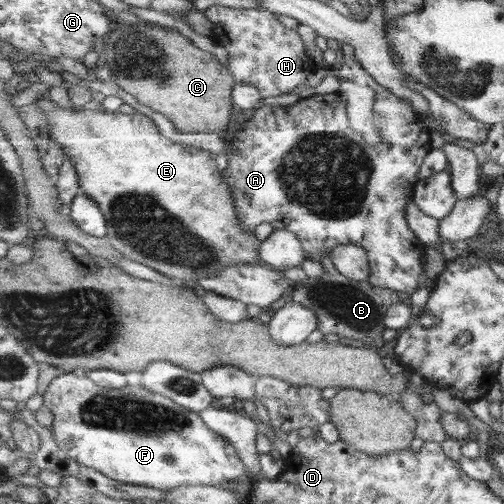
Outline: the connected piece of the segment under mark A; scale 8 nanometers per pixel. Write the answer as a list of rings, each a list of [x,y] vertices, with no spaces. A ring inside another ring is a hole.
[[[343,43],[339,47],[343,51],[343,62],[335,74],[341,84],[349,80],[359,86],[369,86],[375,92],[373,130],[379,136],[379,146],[367,144],[364,135],[349,124],[347,99],[341,90],[333,94],[312,94],[289,106],[265,105],[255,110],[249,128],[239,132],[237,140],[233,141],[234,152],[229,154],[229,166],[221,170],[221,175],[229,181],[229,187],[233,187],[240,222],[247,232],[263,222],[269,222],[274,229],[287,229],[301,241],[305,258],[316,261],[323,258],[323,253],[333,252],[337,245],[362,246],[369,257],[369,284],[412,293],[427,280],[426,246],[409,228],[407,204],[414,198],[421,164],[433,148],[431,130],[407,100],[381,86],[361,67],[351,45]]]

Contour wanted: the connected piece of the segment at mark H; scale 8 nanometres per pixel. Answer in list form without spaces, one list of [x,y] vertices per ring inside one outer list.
[[[211,6],[204,14],[214,26],[212,36],[227,50],[228,70],[236,83],[254,86],[263,98],[294,91],[297,86],[307,84],[307,78],[317,72],[318,66],[313,58],[309,58],[299,30],[285,28],[273,12],[261,7],[239,9]]]

